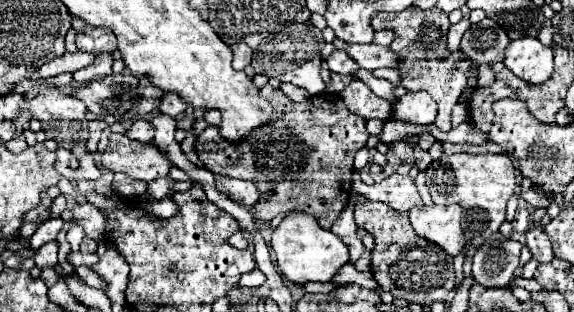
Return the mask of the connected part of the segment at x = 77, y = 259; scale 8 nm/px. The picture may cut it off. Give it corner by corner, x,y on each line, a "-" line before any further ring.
69,252
67,254
67,262
71,262
73,266
93,266
97,264
97,254
85,254
85,252

